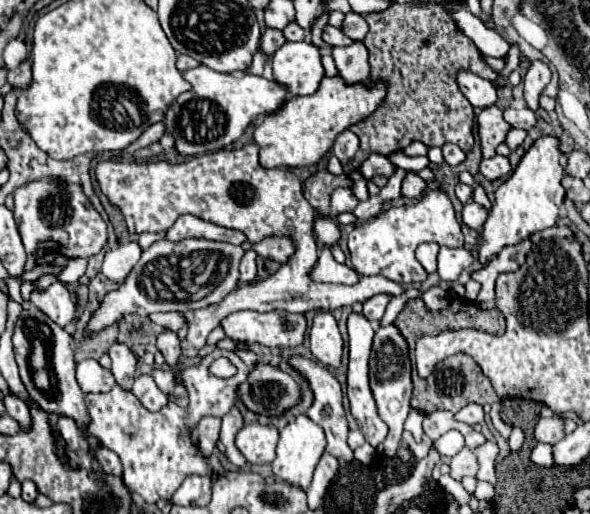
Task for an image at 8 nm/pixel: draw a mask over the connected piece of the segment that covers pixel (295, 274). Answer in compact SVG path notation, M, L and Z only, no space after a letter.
M247 144L239 150L217 150L203 156L193 156L181 164L101 160L95 166L95 178L109 202L121 210L131 234L165 232L179 216L191 214L223 228L241 230L249 242L259 242L267 236L291 236L295 240L297 252L281 266L281 270L261 282L241 284L221 302L193 312L187 336L181 340L181 354L187 358L197 356L205 346L209 332L217 328L227 314L237 310L285 310L305 314L309 310L353 306L355 302L363 304L375 294L401 296L405 292L401 284L395 284L385 276L367 276L351 286L313 282L309 272L317 262L317 242L311 232L315 208L305 200L301 182L293 172L285 168L267 170L259 166L257 144Z

